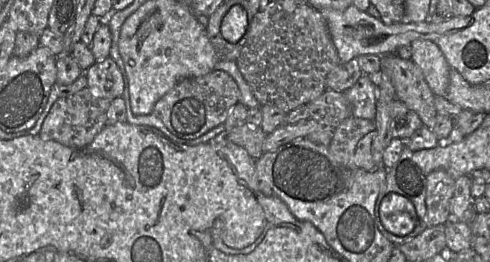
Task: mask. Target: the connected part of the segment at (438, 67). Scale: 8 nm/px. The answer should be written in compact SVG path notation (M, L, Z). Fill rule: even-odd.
M416 40L411 47L411 60L421 69L433 94L446 97L451 67L439 46L431 40Z

